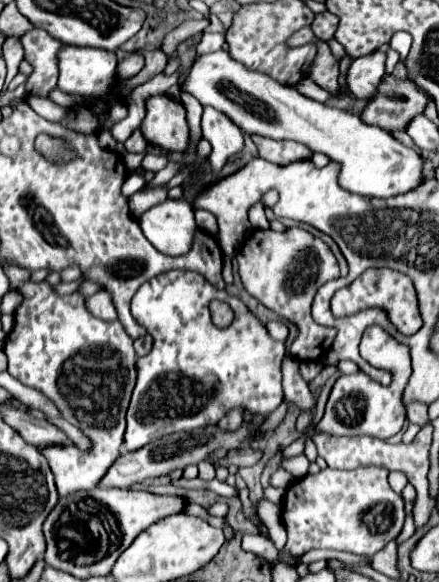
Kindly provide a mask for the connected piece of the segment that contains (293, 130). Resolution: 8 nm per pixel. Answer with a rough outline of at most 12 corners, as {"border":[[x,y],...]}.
{"border":[[226,49],[180,89],[244,133],[342,165],[340,185],[392,197],[422,157],[358,115],[312,101]]}

